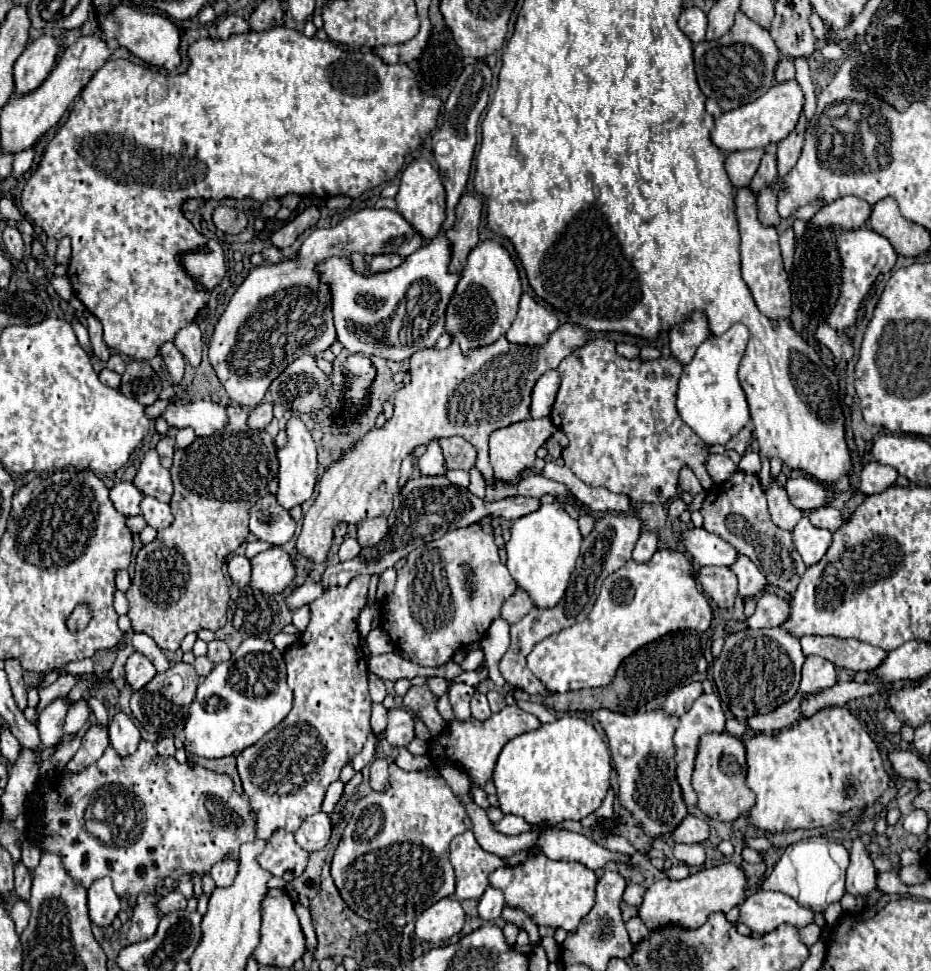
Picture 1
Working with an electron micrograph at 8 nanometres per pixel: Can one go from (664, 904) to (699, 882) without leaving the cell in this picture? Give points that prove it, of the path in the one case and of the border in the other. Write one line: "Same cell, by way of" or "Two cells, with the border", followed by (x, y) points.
Same cell, by way of (678, 889)

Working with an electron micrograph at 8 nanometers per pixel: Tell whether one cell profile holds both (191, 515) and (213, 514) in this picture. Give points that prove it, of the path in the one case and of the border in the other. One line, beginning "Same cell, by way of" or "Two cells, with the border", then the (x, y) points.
Same cell, by way of (202, 515)

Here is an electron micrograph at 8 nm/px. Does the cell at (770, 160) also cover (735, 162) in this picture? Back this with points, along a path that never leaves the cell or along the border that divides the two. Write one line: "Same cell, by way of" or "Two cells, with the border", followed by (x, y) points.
Two cells, with the border (749, 187), (765, 152)

